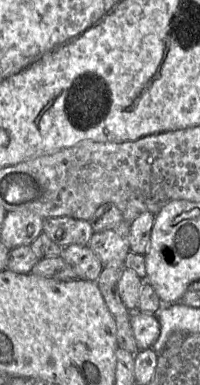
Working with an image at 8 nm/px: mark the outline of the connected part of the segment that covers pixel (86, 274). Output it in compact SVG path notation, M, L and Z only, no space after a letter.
M69 245L60 254L77 274L76 280L97 281L104 265L88 245Z

